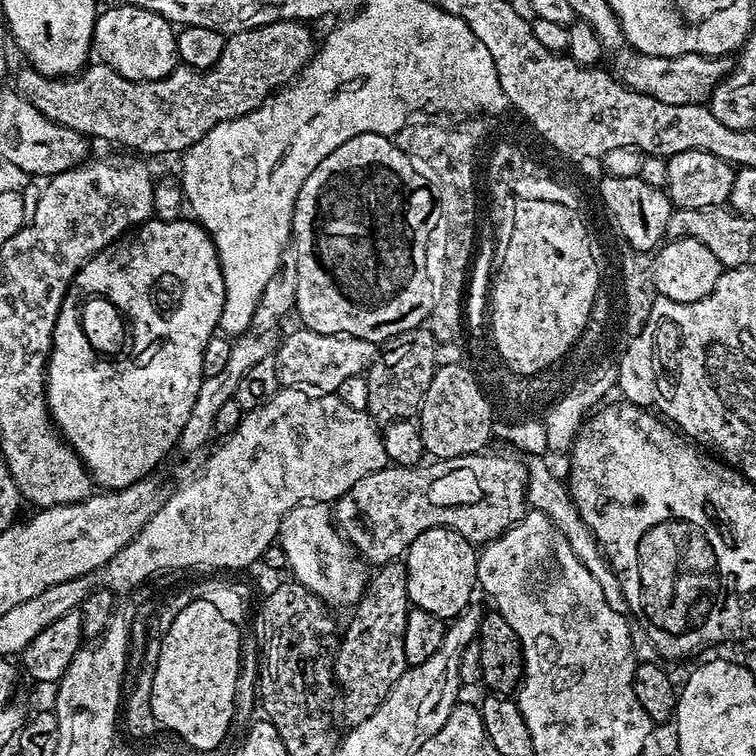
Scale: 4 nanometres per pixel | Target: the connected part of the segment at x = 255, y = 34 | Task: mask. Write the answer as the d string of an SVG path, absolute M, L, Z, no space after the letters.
M283 20L254 30L242 30L225 39L222 58L218 58L218 62L207 72L177 66L166 78L135 81L122 78L109 64L103 62L89 63L76 75L67 78L44 76L35 68L24 66L16 76L14 88L22 98L26 98L26 102L46 114L46 118L75 132L83 132L85 137L97 136L100 140L109 140L112 144L121 144L124 148L133 148L134 151L145 152L148 156L156 156L159 152L182 154L187 148L194 146L198 138L214 130L218 122L250 114L250 110L262 106L269 96L291 84L304 71L314 55L312 36L308 33L308 28L307 23L299 20Z

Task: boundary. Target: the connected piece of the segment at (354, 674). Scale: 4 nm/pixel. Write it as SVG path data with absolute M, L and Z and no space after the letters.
M403 559L392 560L389 564L381 564L371 573L368 586L359 604L355 605L352 621L348 629L343 629L340 637L340 649L336 651L336 683L342 689L342 712L348 726L364 722L383 704L409 666L404 649L406 638L406 618L410 601L408 598L408 566Z

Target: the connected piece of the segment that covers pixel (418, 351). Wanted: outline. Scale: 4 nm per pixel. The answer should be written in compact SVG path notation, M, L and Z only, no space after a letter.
M427 326L412 328L387 341L386 347L366 373L370 386L367 413L377 425L387 426L394 420L406 420L419 413L420 403L424 401L426 390L438 367L436 351L437 342Z

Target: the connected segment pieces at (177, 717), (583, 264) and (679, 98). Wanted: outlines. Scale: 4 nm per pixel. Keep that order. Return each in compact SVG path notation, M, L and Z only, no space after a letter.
M189 599L184 607L180 609L178 618L170 622L168 629L164 631L164 641L162 650L158 654L158 670L154 670L154 690L152 691L152 713L156 716L157 725L162 729L169 728L176 736L181 736L192 748L197 748L200 752L208 752L211 748L216 748L224 740L224 735L228 732L228 727L234 724L234 713L236 711L236 684L239 682L241 670L241 645L236 643L236 632L232 625L225 623L221 619L219 612L212 608L211 604L195 604L193 599Z
M534 198L530 202L519 207L519 215L516 215L515 231L512 233L511 248L506 248L507 259L501 260L494 272L494 279L490 285L490 324L492 320L492 340L495 350L502 364L513 373L521 377L538 376L547 373L553 366L559 365L568 352L574 347L576 340L582 334L596 307L597 293L600 290L600 278L597 266L594 264L593 255L590 252L591 238L589 225L584 223L584 217L575 207L565 210L559 207L553 200Z
M691 52L681 56L620 56L616 60L614 72L628 88L633 88L638 94L646 94L650 98L658 98L658 102L670 102L670 106L690 106L691 104L707 105L712 98L712 92L723 82L725 76L732 71L734 64L731 59L722 56L704 56L701 52Z

